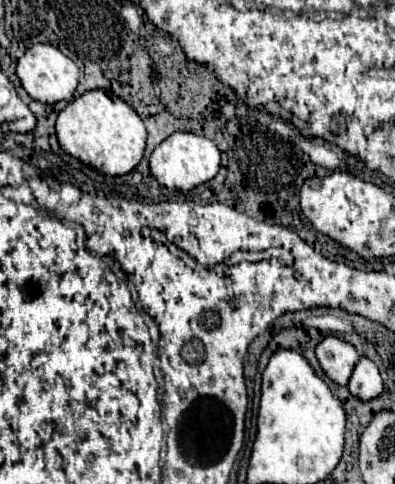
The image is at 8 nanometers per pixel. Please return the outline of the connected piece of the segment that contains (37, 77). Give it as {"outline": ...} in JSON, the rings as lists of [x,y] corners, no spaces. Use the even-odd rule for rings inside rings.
{"outline":[[[34,44],[18,60],[16,74],[18,74],[24,90],[30,94],[30,98],[34,98],[34,100],[38,100],[42,104],[56,104],[60,100],[70,100],[72,98],[72,94],[74,94],[74,90],[78,86],[80,70],[56,46],[52,46],[52,44]]]}

